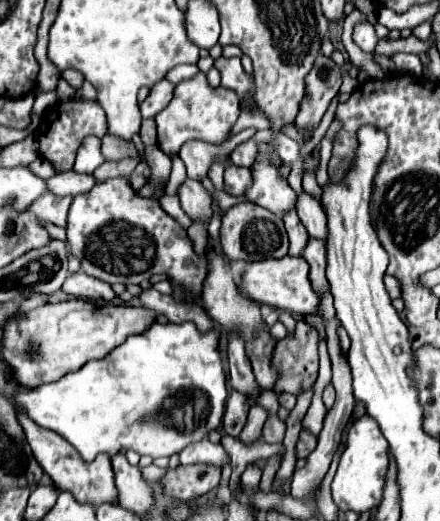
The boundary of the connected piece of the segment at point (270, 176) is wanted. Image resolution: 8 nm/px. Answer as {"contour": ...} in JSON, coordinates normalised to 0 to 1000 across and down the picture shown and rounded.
{"contour":[[[591,298],[573,313],[573,355],[559,363],[559,382],[641,413],[645,401],[668,401],[673,370],[636,336],[636,321],[618,317],[609,301]]]}

